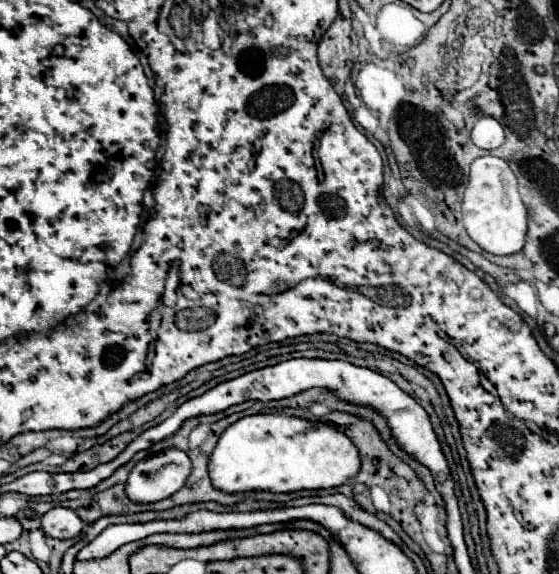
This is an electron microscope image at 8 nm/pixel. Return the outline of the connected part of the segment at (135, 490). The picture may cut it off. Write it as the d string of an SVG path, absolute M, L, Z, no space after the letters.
M165 449L139 461L127 479L127 497L135 503L155 503L177 493L191 473L191 459L181 449Z

